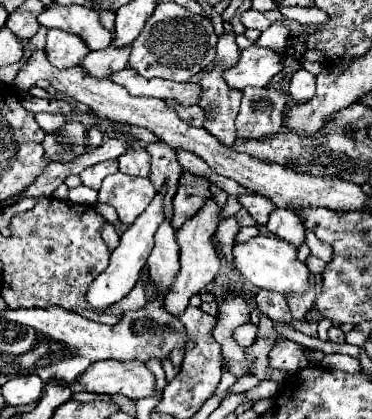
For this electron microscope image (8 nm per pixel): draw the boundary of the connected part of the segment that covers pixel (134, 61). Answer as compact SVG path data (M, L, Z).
M175 2L157 4L139 38L133 42L129 66L143 78L167 78L173 82L189 82L205 64L217 56L217 34L207 18L191 14Z

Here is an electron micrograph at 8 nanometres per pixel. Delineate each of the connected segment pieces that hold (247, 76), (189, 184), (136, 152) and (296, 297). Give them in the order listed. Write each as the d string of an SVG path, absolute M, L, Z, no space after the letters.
M249 46L241 50L241 58L235 66L223 72L227 86L243 90L247 86L267 86L269 80L283 68L281 56L273 50Z
M183 172L183 176L179 178L179 184L177 184L177 194L173 198L171 226L175 230L179 230L185 224L185 220L193 218L205 206L207 198L211 196L209 186L211 184L207 178Z
M131 140L127 154L119 158L119 172L129 176L149 176L151 174L151 156L137 140Z
M311 284L311 290L307 290L307 294L291 294L291 298L287 302L289 302L289 310L291 310L293 318L295 320L305 320L307 312L313 308L313 302L315 302L313 284Z

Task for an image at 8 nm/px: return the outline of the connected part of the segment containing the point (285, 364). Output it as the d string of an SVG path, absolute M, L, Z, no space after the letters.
M285 338L285 340L279 340L273 346L273 350L269 352L269 366L287 370L287 372L299 372L299 370L307 368L309 364L307 364L303 346Z

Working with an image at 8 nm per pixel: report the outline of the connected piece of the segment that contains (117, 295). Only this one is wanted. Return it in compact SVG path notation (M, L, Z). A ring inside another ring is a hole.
M165 182L163 188L157 192L157 196L155 196L153 202L147 206L147 210L121 234L119 246L113 250L107 270L105 270L103 274L99 274L99 276L93 280L93 284L89 286L87 300L89 300L89 304L91 304L93 308L103 310L103 308L107 308L107 306L111 306L111 304L115 304L115 302L119 302L121 298L125 298L125 296L133 290L133 286L135 286L135 282L137 282L137 278L139 278L139 272L141 272L141 268L143 268L145 262L147 262L147 256L151 254L153 236L155 236L157 228L161 226L161 222L167 218L167 214L165 214L165 204L163 204L165 192L167 192L167 182Z

